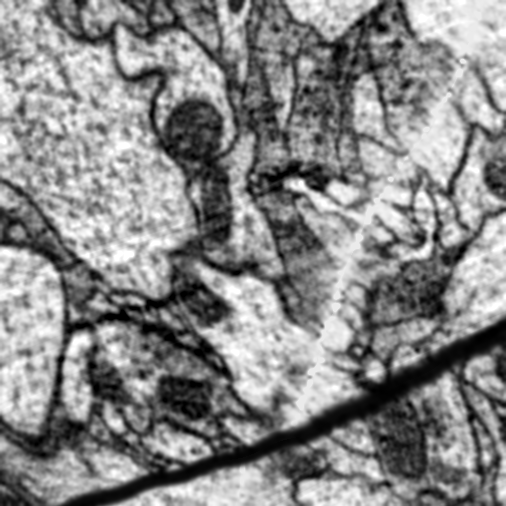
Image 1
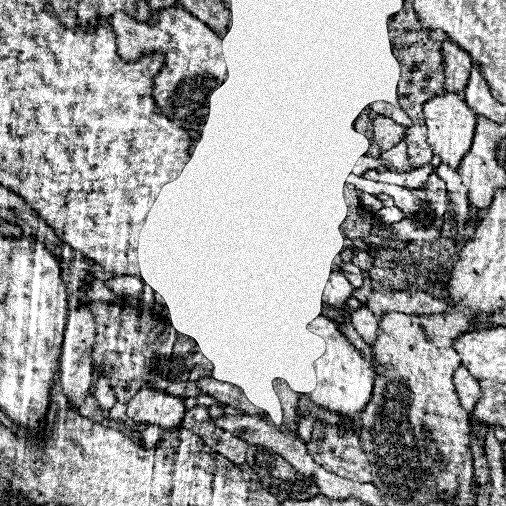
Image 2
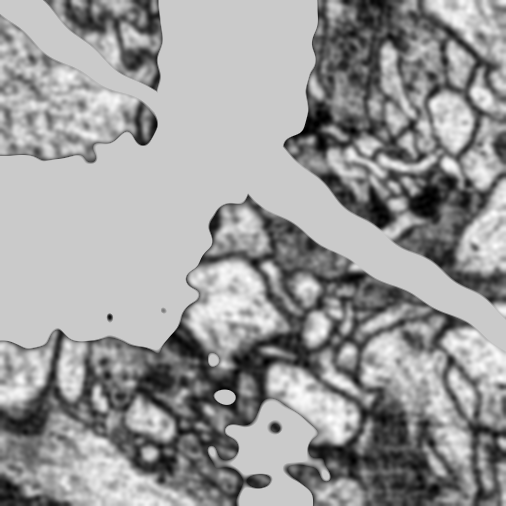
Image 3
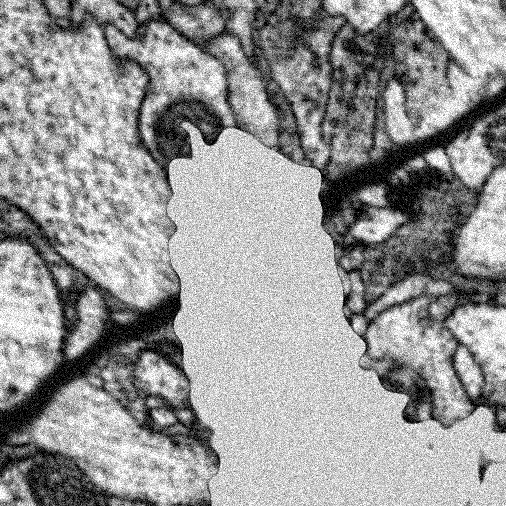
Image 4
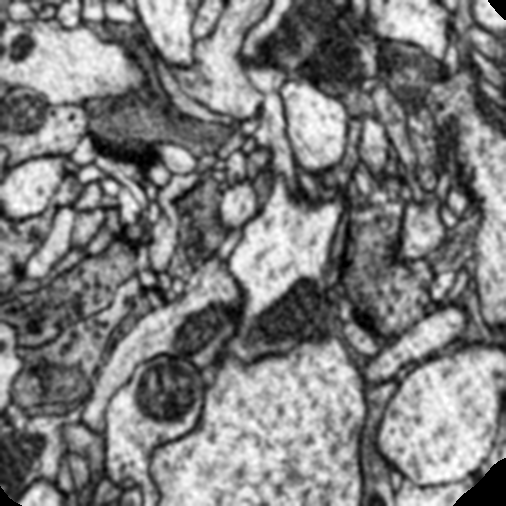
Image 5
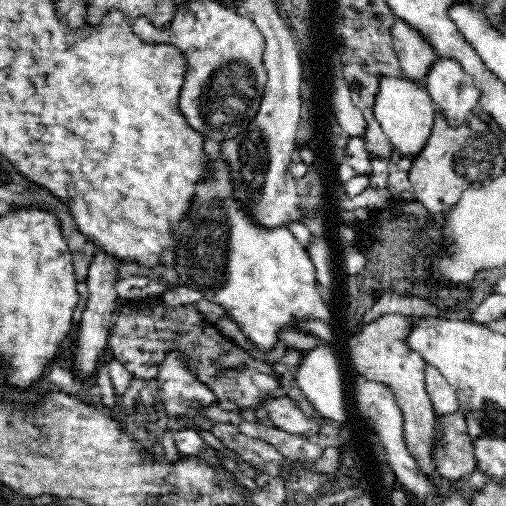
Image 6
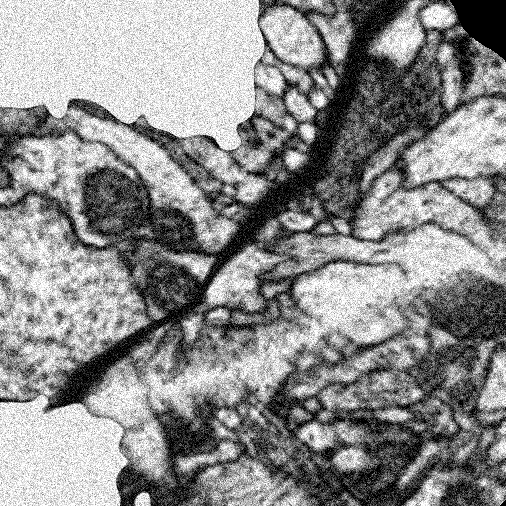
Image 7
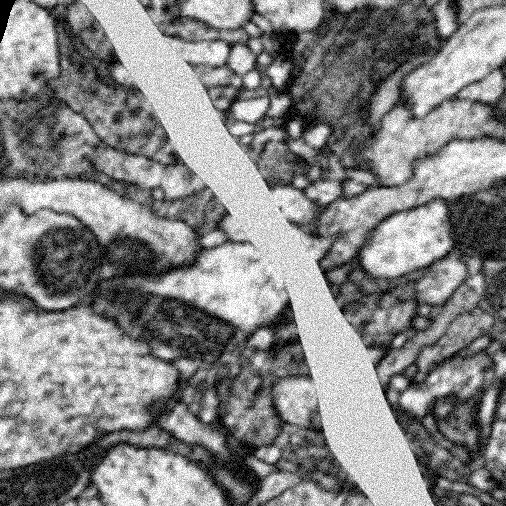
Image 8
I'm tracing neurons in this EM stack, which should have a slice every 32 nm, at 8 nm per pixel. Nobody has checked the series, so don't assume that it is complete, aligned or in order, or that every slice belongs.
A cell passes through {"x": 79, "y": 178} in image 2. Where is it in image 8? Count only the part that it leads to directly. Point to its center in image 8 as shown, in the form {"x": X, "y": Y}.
{"x": 0, "y": 389}

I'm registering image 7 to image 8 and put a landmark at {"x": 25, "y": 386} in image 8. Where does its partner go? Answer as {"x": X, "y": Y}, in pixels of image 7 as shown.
{"x": 33, "y": 324}

